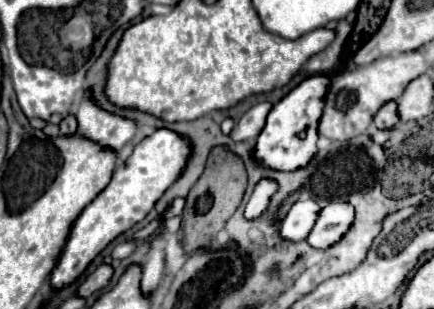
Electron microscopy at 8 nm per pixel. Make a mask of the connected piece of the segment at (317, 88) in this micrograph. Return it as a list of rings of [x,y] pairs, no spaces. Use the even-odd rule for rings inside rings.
[[[313,75],[301,81],[287,97],[283,97],[269,113],[267,123],[255,143],[253,157],[259,159],[263,165],[279,171],[295,171],[305,167],[315,157],[315,117],[321,117],[325,107],[325,95],[331,87],[329,75]],[[303,133],[303,137],[299,137]]]

